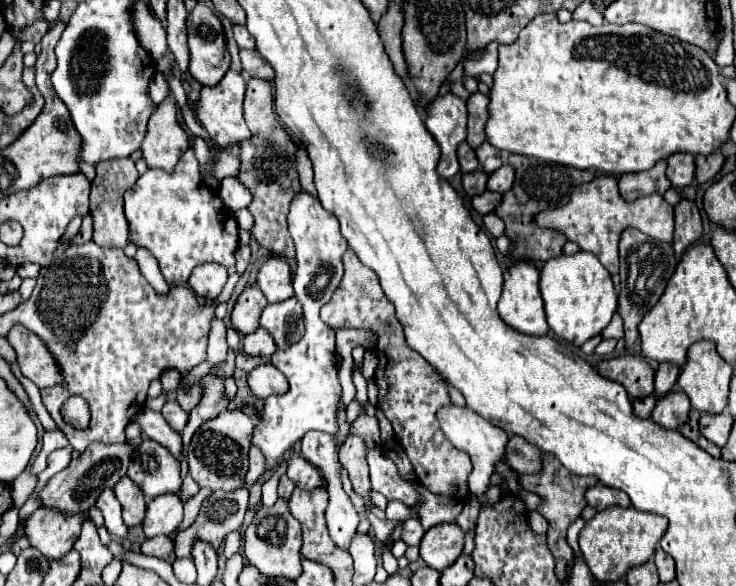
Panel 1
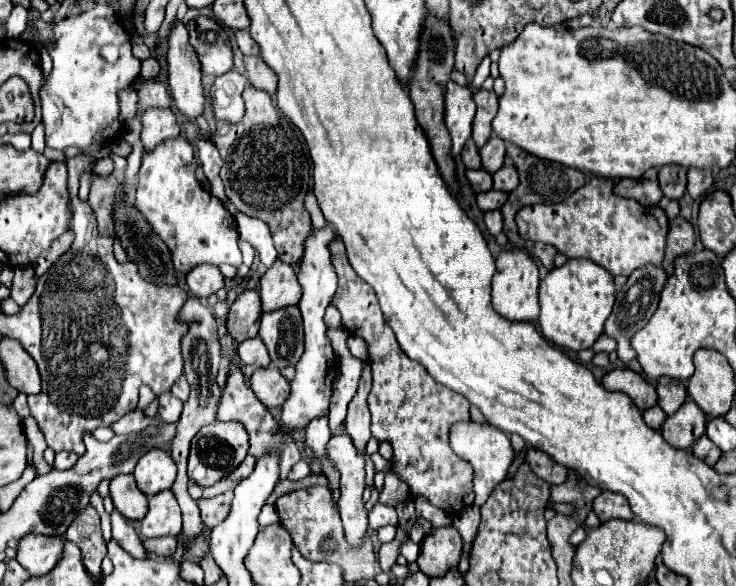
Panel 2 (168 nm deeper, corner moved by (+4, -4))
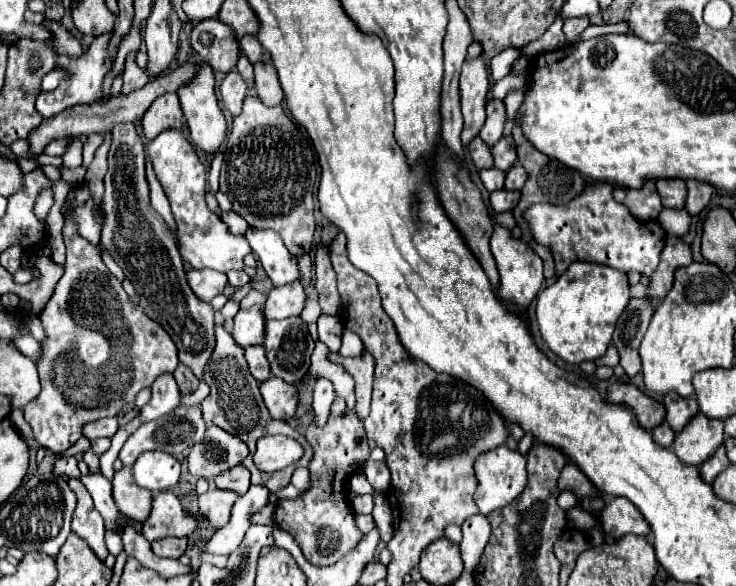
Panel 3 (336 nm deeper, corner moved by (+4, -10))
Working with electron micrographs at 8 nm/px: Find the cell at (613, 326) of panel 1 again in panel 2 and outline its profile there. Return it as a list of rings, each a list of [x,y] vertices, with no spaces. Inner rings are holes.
[[[601,334],[601,338],[593,346],[593,352],[607,352],[607,354],[611,354],[613,350],[615,350],[615,340],[609,338],[607,334]]]

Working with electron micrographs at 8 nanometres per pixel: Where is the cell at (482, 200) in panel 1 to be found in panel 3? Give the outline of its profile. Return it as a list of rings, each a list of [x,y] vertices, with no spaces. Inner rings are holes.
[[[497,190],[491,194],[489,204],[493,208],[493,212],[507,212],[515,208],[515,202],[519,200],[519,192],[511,192],[511,190]]]

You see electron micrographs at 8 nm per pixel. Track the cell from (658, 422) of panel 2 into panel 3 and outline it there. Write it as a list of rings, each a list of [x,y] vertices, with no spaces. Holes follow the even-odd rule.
[[[667,422],[655,426],[655,428],[651,430],[651,434],[653,434],[655,442],[659,442],[659,446],[665,446],[665,448],[669,448],[671,442],[673,442],[673,438],[675,438],[675,432],[671,430],[671,426],[667,426]]]

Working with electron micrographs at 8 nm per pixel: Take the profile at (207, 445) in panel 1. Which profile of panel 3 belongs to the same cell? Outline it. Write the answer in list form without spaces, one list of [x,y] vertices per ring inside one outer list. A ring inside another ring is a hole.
[[[209,426],[203,440],[197,442],[189,452],[189,472],[195,478],[215,478],[223,470],[229,470],[245,460],[249,448],[237,436],[221,430],[219,426]]]

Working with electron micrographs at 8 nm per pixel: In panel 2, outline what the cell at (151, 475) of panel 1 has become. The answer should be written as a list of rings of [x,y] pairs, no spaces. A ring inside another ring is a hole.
[[[153,448],[151,452],[139,458],[133,474],[139,490],[147,496],[153,496],[171,488],[177,476],[177,468],[169,452]]]

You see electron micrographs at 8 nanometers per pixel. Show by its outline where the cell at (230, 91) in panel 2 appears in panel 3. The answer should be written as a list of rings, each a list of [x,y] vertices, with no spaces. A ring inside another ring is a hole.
[[[233,70],[223,78],[219,90],[221,90],[221,98],[223,98],[225,108],[231,112],[231,116],[237,116],[241,112],[241,104],[247,94],[245,80],[239,76],[239,72]]]

